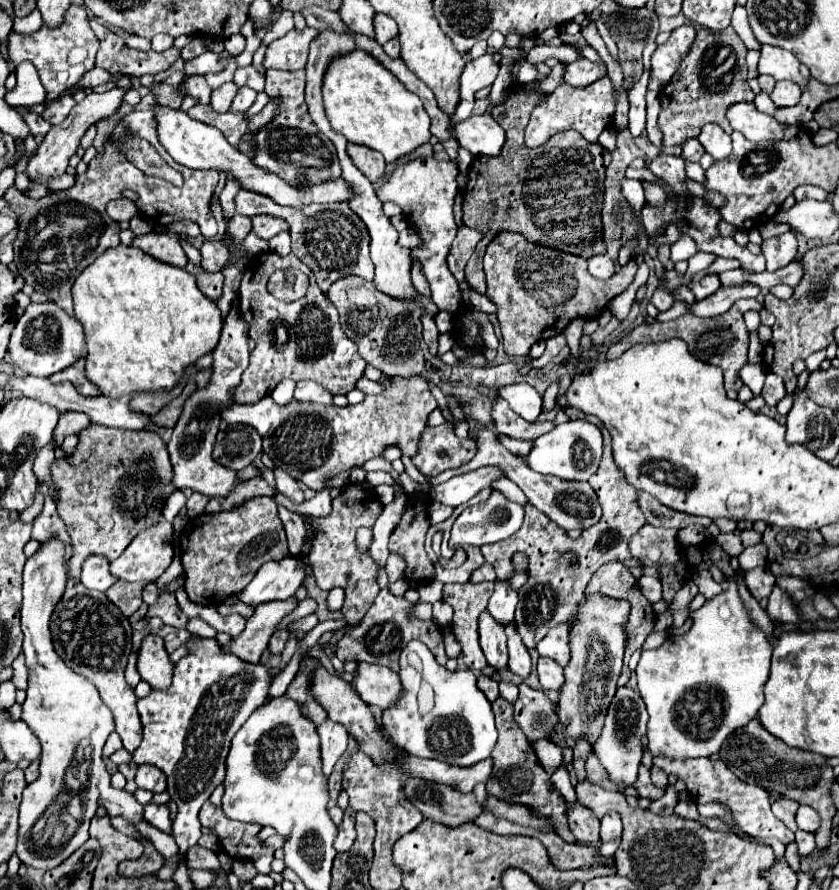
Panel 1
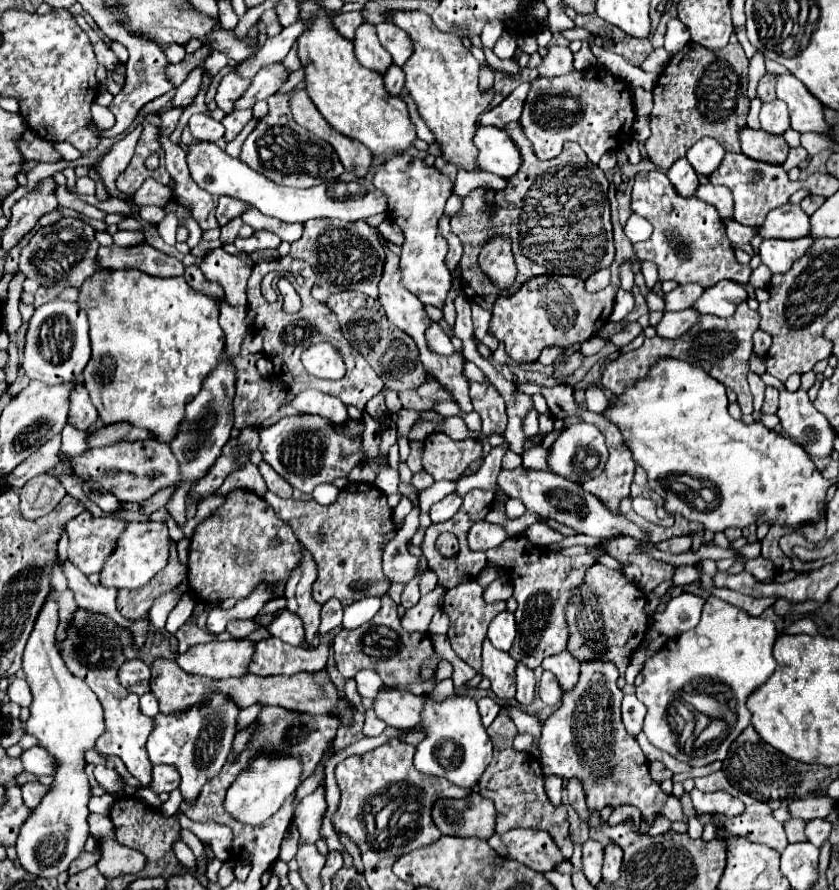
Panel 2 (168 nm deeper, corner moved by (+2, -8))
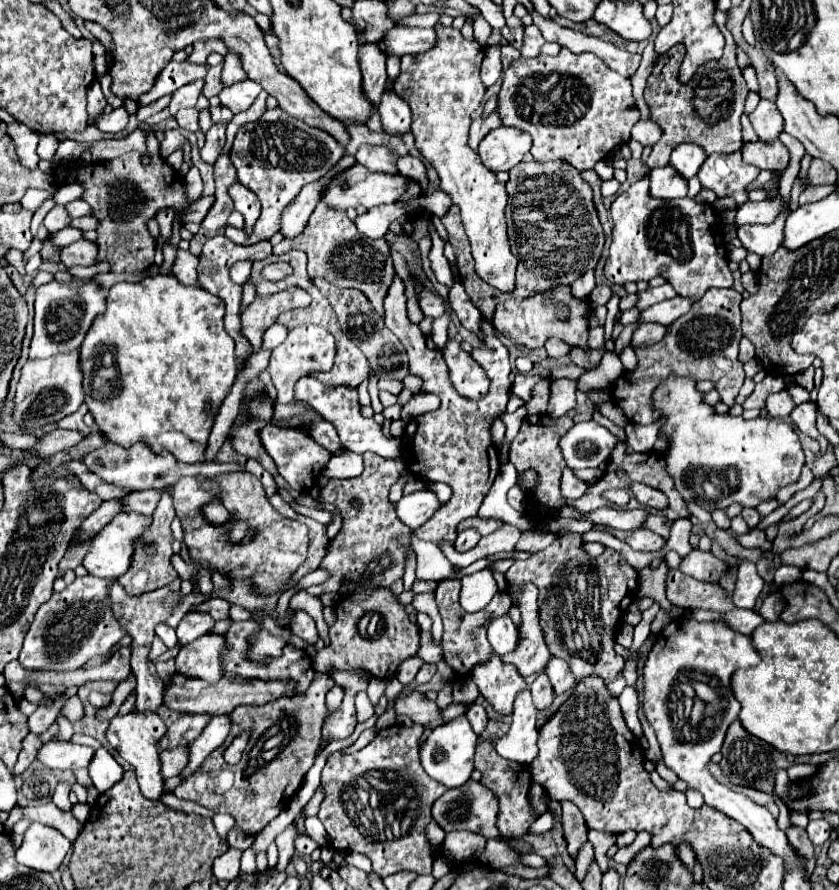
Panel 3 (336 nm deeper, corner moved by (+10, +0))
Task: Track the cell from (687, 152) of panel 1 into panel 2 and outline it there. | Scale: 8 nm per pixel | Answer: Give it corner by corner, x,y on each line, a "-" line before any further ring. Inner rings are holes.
681,157
679,161
673,163
673,167
667,171
667,177
675,185
679,195
683,195
683,197
695,195
695,189
699,185
697,173
695,173
695,169
691,169
691,163
685,157

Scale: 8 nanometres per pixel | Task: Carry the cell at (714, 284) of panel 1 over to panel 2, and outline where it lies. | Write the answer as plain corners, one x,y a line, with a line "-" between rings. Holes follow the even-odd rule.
687,283
687,285
679,285
677,289
673,289
671,293
667,293
665,299
665,311
683,311
695,305
697,297
703,295
703,287
695,285
695,283

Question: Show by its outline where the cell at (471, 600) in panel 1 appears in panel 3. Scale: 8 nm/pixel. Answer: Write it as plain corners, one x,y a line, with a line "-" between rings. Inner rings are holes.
459,579
441,581
439,587
435,589
435,601
437,601
439,613
443,617
443,661
455,671
457,677
467,677
475,665
481,665
487,659
491,659
493,649
487,641
487,625
495,617
509,615
509,609
513,603
511,603
511,597
507,593
497,593
483,611
467,613
459,605
459,589
461,589

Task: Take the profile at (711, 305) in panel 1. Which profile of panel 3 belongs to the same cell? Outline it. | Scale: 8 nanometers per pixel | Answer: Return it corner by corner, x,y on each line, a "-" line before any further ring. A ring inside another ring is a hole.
645,323
645,325
639,325
633,333
633,339
631,339
631,347
637,349
637,347
647,347
647,345
655,345
659,343
659,339
665,335
665,327
659,325
659,323

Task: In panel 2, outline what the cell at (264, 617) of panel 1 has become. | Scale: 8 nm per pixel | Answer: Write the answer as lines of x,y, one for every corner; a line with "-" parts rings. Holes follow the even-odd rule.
249,639
211,641
205,645
193,645
185,653
179,653
175,663
185,673
203,675
209,679
243,677
247,675
251,653
255,653
255,641

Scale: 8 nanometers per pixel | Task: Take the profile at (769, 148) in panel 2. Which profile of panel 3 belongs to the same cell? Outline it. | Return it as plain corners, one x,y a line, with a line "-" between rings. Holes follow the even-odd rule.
761,141
755,143
747,143
741,149
743,153
743,161
751,163
759,169
767,169
767,171
783,171
789,165
789,151
781,141
775,141
771,145
763,145

